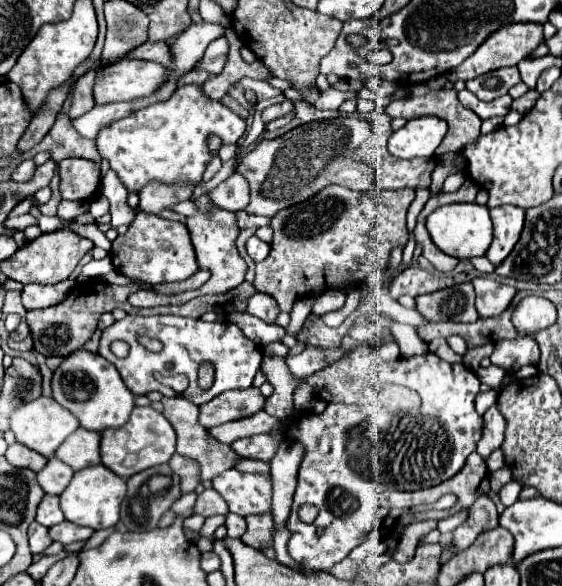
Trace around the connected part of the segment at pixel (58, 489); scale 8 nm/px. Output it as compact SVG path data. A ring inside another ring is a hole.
M51 458L47 466L41 472L37 472L39 486L53 496L59 496L69 486L71 478L73 478L73 470L59 458Z

